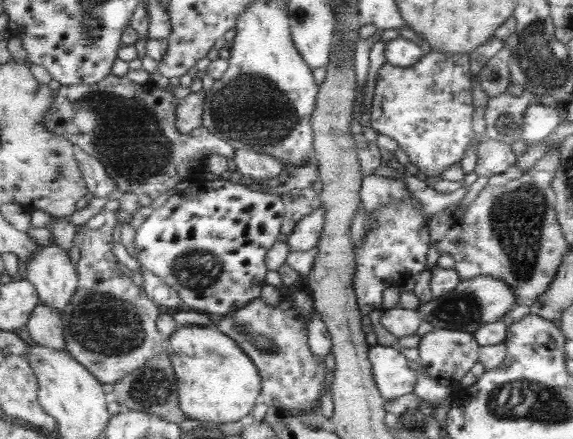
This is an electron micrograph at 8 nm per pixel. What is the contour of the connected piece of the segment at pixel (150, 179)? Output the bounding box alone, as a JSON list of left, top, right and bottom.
[46,73,238,206]

